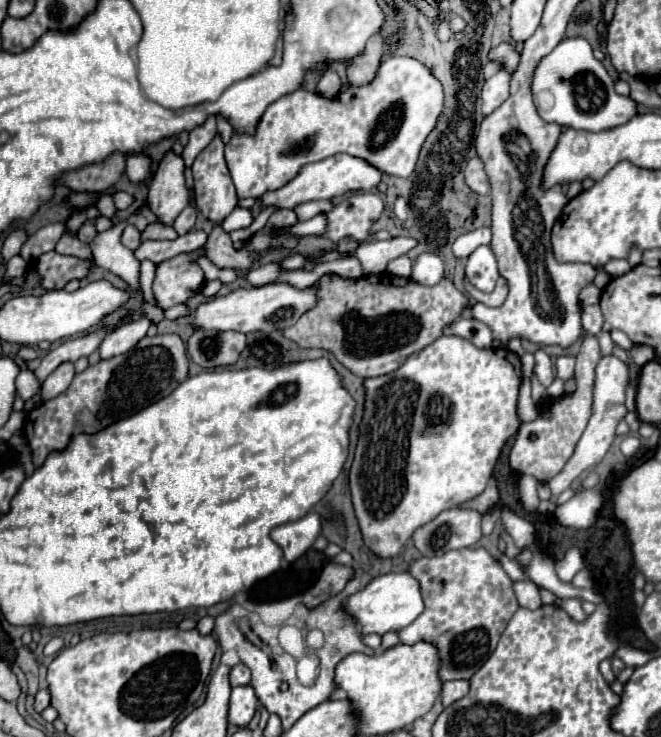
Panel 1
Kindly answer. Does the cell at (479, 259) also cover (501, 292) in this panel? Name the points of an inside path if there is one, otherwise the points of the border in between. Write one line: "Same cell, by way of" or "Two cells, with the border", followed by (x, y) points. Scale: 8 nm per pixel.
Two cells, with the border (464, 278), (470, 281), (475, 289), (490, 293), (494, 291), (501, 275)

